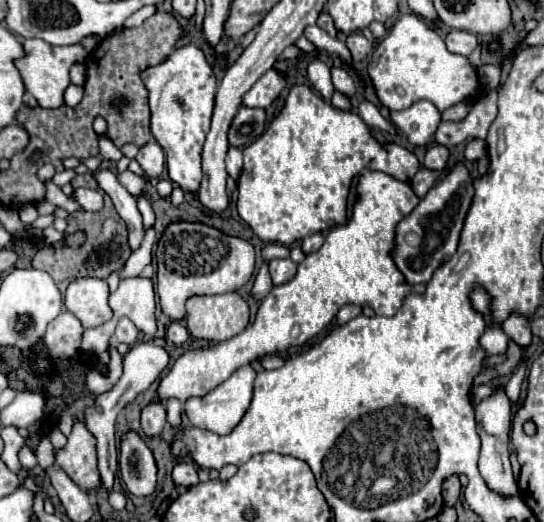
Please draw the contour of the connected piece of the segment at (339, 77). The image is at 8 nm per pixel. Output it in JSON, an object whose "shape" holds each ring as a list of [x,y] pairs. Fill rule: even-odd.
{"shape":[[[337,67],[331,69],[331,75],[333,75],[333,85],[335,85],[335,89],[351,99],[351,97],[355,95],[355,83],[353,83],[351,75],[349,75],[345,69],[337,69]]]}

